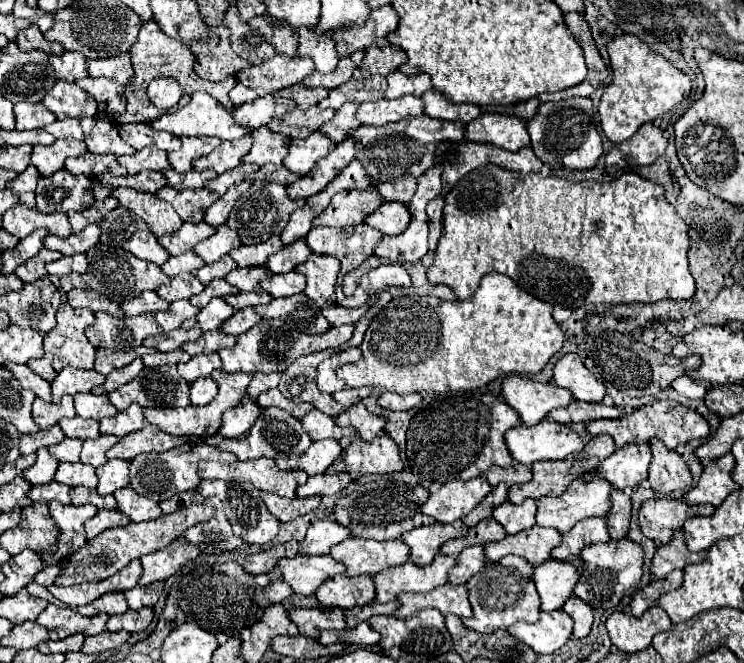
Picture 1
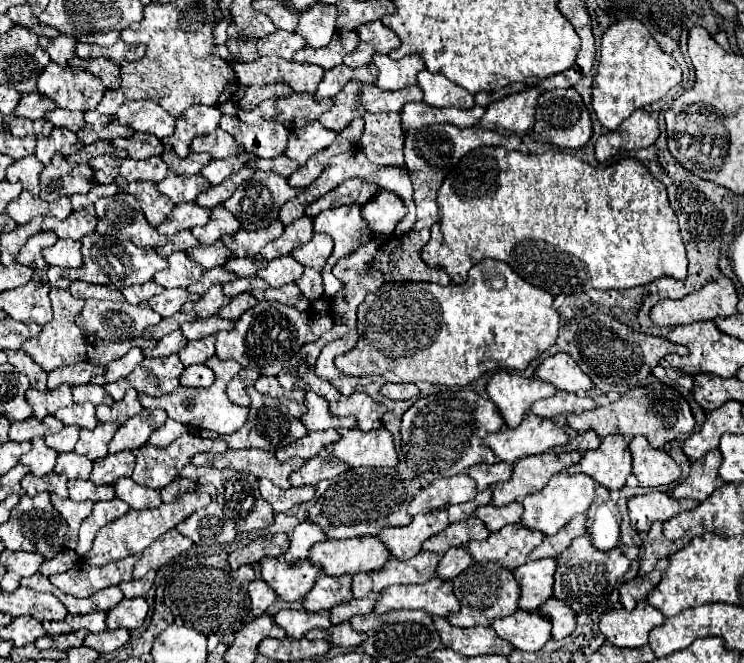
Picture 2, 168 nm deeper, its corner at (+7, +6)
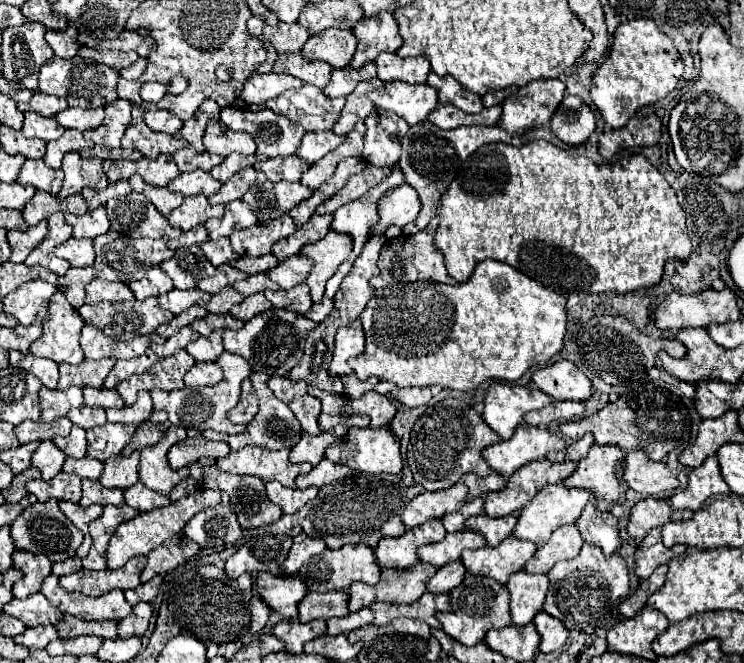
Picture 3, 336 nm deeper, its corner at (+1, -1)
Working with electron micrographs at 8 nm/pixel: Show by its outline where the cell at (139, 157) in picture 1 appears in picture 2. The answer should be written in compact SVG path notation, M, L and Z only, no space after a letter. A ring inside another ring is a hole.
M134 133L122 147L128 151L128 157L138 159L138 161L164 153L162 141L158 137L146 135L146 133Z

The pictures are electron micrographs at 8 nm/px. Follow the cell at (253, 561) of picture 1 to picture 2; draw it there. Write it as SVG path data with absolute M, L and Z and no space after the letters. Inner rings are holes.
M278 535L278 537L262 537L252 541L250 545L236 549L230 553L228 563L232 569L238 569L242 565L256 565L260 559L268 557L268 555L282 555L288 549L288 537L286 535Z

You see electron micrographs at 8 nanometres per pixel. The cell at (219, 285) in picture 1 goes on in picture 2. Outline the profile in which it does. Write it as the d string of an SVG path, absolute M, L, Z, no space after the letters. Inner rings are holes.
M216 267L216 269L210 269L210 271L204 271L202 273L202 279L194 285L188 287L190 293L196 293L196 295L204 295L212 285L224 285L228 281L236 279L234 273L228 273L224 267Z

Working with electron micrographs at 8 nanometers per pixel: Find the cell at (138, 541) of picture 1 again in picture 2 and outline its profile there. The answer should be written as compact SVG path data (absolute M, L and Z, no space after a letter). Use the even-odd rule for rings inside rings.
M192 491L192 493L186 493L186 495L180 495L178 499L174 499L172 503L162 503L160 507L156 509L144 509L144 511L134 511L130 509L124 517L104 525L98 533L96 533L96 539L92 543L92 549L82 557L86 565L96 565L96 567L102 567L106 563L112 563L112 561L120 561L120 559L126 559L128 555L136 555L140 551L144 551L152 541L156 541L162 533L170 531L172 527L176 527L178 523L182 523L186 517L190 517L194 511L202 509L206 503L202 499L200 493Z

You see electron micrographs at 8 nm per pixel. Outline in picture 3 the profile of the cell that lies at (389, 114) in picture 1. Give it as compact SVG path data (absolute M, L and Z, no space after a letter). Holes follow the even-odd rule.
M392 80L378 90L372 90L368 98L376 108L392 110L404 118L410 126L428 120L430 112L438 106L438 92L428 84L406 84L402 80Z

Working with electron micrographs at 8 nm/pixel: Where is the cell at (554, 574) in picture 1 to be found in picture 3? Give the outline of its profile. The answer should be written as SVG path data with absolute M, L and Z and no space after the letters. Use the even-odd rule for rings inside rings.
M524 570L510 576L506 582L510 592L510 614L512 626L530 624L532 618L542 610L544 596L548 592L548 576L546 574L528 574Z

